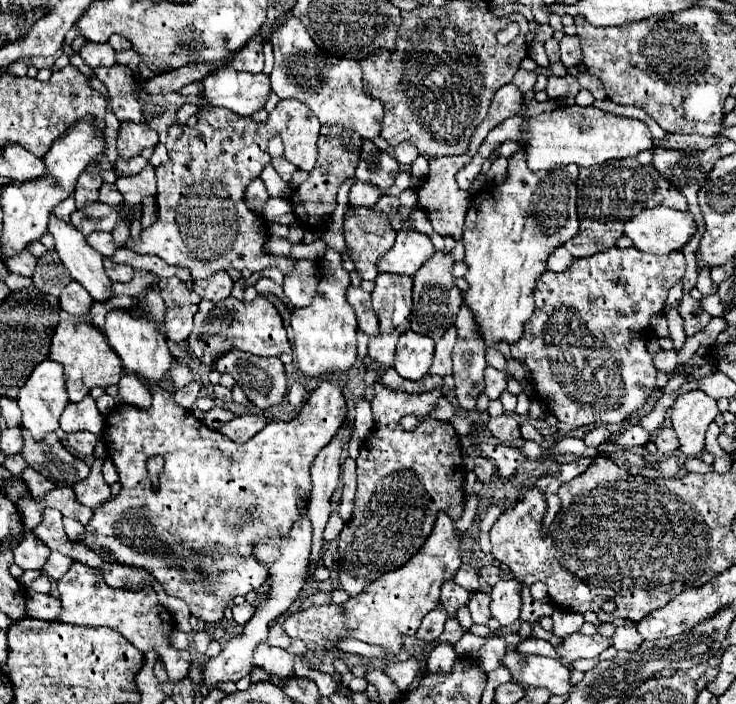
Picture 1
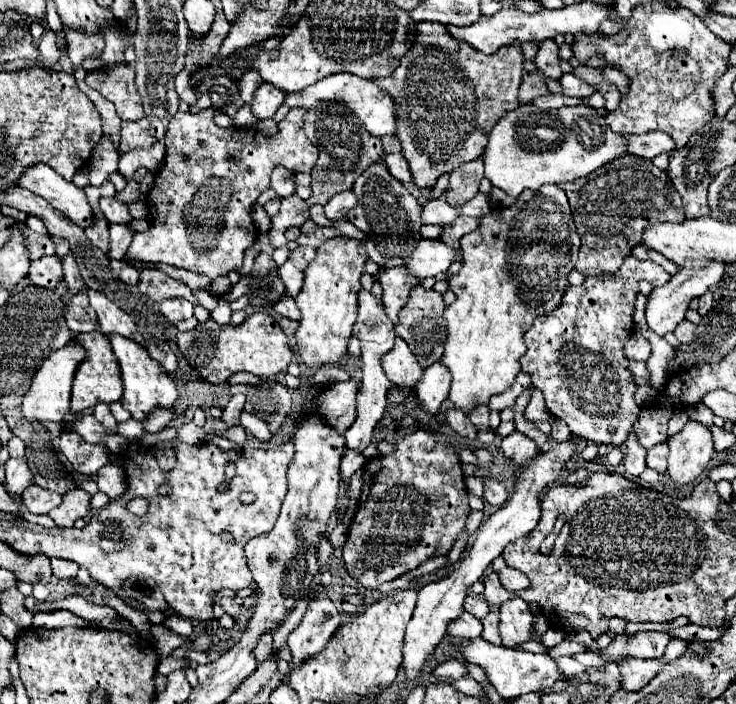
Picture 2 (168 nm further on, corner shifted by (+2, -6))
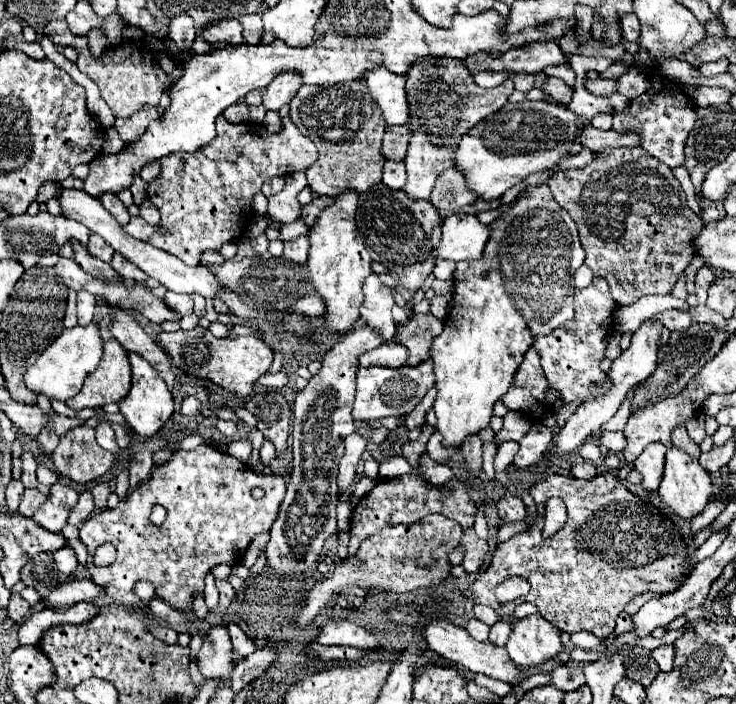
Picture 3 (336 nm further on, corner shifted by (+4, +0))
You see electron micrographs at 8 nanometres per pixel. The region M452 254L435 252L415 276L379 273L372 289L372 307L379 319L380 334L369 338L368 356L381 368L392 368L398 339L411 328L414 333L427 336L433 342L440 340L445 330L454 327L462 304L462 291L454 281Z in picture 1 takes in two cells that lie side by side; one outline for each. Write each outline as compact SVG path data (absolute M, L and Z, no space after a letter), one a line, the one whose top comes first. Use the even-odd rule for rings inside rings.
M435 252L433 257L425 263L415 276L412 287L412 309L410 313L410 328L414 333L427 336L433 342L440 340L445 330L454 327L462 304L462 291L458 289L454 281L456 276L452 272L454 262L452 254Z
M379 273L372 289L372 307L379 319L380 334L369 338L368 356L375 364L381 363L381 368L392 368L398 339L405 331L410 329L410 313L412 309L412 276L395 273Z

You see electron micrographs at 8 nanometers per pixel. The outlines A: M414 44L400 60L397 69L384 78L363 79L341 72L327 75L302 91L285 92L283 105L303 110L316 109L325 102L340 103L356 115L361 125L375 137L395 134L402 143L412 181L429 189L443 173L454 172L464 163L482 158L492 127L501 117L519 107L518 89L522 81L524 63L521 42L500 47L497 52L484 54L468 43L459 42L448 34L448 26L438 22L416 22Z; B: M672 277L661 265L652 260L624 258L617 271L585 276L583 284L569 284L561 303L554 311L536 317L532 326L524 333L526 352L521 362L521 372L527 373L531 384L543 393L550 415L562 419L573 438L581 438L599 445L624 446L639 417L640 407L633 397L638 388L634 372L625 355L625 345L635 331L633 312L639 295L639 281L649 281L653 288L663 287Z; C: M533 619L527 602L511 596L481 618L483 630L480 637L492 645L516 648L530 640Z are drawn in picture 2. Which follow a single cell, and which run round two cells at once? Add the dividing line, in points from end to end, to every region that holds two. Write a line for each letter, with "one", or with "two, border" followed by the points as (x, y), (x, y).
A: two, border (371, 80), (384, 90), (394, 103), (395, 133)
B: one
C: two, border (496, 607), (498, 616), (497, 629), (502, 645)

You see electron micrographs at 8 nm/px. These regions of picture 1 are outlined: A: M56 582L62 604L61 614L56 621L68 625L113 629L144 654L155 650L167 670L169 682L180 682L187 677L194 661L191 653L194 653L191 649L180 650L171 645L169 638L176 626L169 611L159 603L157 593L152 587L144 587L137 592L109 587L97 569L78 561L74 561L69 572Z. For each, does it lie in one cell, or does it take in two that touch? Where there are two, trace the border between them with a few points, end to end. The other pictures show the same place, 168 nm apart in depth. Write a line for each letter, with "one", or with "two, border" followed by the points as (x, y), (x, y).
A: one

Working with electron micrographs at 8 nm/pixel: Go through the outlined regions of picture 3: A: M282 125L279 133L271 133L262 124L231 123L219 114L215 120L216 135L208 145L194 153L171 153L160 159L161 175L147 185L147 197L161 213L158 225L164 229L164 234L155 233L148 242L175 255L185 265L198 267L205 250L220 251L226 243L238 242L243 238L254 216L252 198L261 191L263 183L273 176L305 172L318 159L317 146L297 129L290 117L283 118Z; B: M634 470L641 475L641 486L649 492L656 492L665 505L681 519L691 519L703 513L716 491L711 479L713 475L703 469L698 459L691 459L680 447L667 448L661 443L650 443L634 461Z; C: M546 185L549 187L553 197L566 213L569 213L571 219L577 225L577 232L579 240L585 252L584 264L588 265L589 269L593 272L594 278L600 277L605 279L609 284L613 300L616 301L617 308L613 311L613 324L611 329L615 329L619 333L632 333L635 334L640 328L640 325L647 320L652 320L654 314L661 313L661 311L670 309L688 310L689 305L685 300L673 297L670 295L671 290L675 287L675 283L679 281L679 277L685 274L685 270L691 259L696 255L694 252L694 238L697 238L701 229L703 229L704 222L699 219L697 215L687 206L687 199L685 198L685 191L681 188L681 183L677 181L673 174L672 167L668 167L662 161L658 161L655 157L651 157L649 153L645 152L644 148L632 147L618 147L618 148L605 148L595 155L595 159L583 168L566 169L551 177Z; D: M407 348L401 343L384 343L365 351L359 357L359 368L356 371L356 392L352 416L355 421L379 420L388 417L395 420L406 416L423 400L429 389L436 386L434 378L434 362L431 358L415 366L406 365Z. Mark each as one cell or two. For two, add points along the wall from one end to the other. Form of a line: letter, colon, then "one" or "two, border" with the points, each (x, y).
A: one
B: two, border (667, 448), (663, 472), (657, 490)
C: two, border (669, 294), (643, 295), (633, 303), (618, 306)
D: two, border (405, 365), (396, 367), (382, 365), (360, 366)

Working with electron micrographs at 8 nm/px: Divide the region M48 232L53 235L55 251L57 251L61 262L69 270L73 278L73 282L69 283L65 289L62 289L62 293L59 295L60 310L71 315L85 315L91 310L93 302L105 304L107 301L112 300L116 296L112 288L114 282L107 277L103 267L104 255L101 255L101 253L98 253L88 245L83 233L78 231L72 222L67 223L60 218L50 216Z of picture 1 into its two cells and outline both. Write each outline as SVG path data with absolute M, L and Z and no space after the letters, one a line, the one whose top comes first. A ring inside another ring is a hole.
M50 216L48 232L53 235L52 237L55 239L55 251L59 254L59 258L61 258L63 265L69 270L73 280L83 285L83 288L87 290L94 302L105 304L107 301L112 300L113 297L116 296L112 288L114 282L107 277L103 267L102 261L104 255L101 255L101 253L98 253L88 245L83 233L78 231L78 229L73 226L72 222L67 223L60 218Z
M74 281L69 283L65 289L62 289L59 295L60 310L70 313L71 315L85 315L91 310L94 300L83 285Z

